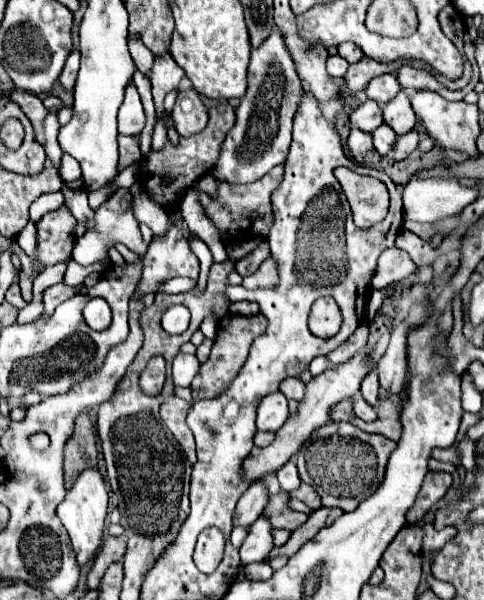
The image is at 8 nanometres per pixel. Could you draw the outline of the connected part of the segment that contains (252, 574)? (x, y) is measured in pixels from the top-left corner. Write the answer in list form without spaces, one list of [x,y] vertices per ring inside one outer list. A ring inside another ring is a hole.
[[[267,562],[252,563],[245,567],[245,577],[250,580],[267,580],[274,571]]]

